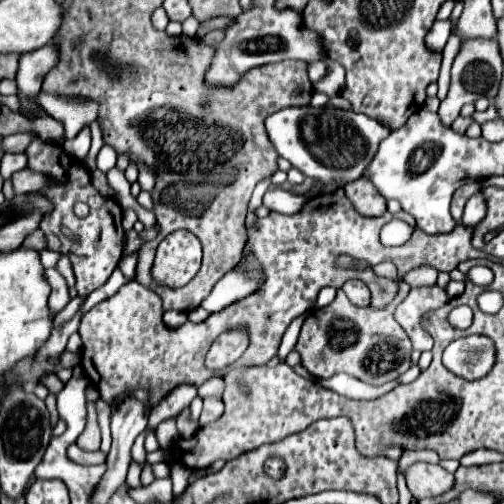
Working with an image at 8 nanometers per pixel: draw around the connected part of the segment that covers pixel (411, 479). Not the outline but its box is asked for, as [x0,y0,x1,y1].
[406,462,454,500]

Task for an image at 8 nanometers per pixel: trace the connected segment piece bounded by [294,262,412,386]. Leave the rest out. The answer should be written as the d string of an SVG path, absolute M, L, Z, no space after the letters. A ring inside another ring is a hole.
M390 262L374 266L373 271L378 277L390 278L398 281L399 284L400 290L396 297L384 310L374 310L371 306L357 307L349 301L340 288L332 304L314 310L304 320L304 326L294 350L300 354L302 366L314 378L326 380L338 372L346 372L362 382L380 386L400 378L410 368L412 342L394 320L394 310L406 298L406 294L410 292L410 286L403 280L398 280L397 269Z

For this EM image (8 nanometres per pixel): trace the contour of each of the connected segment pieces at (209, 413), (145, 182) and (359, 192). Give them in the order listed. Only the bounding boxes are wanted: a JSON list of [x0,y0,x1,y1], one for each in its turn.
[[198,398,224,426],[138,162,154,192],[346,180,386,218]]

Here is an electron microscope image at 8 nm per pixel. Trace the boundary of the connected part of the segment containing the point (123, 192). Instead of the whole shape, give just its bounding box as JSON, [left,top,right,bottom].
[106,166,132,208]

